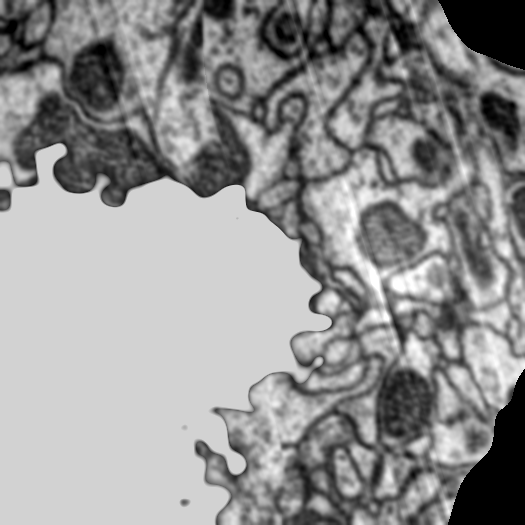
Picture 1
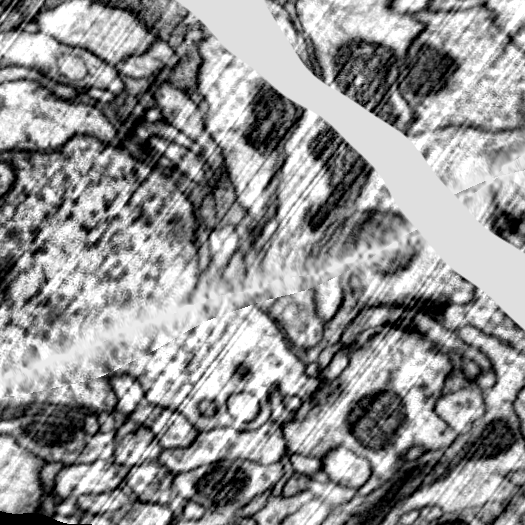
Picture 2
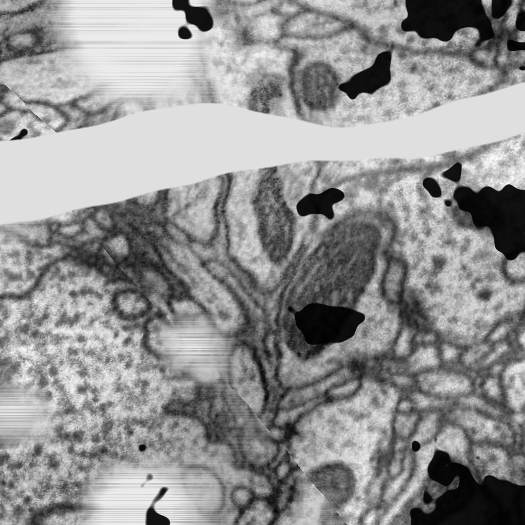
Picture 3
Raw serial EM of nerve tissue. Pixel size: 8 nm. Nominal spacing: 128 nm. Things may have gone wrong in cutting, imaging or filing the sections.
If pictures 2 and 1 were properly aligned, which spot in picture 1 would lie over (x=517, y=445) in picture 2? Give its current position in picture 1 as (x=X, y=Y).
(x=456, y=111)

